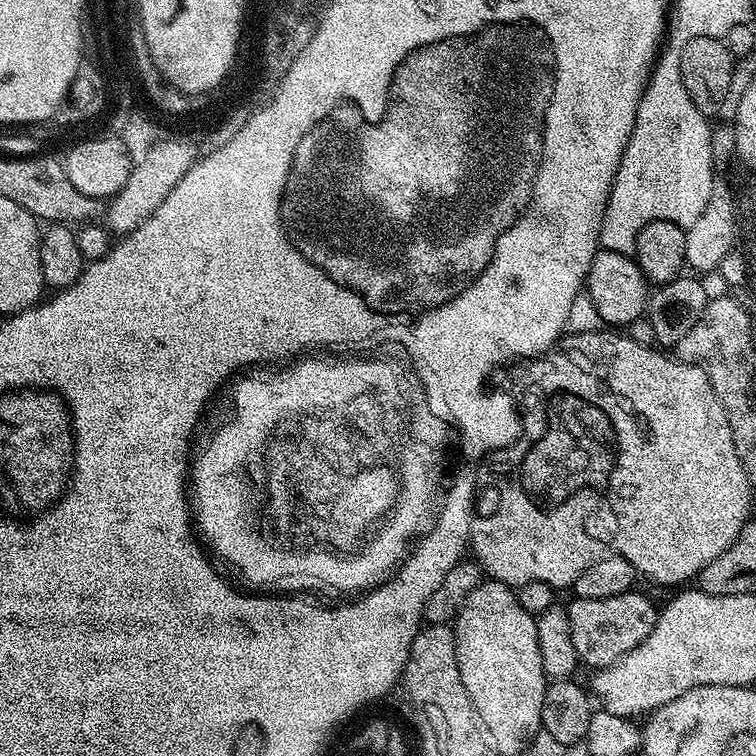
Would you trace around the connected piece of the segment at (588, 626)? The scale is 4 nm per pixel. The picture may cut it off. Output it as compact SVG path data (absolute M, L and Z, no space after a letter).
M639 590L614 594L614 598L582 598L576 596L566 604L570 618L570 635L574 637L576 659L591 670L610 666L622 654L630 654L634 646L646 642L658 615L657 605L652 605Z

